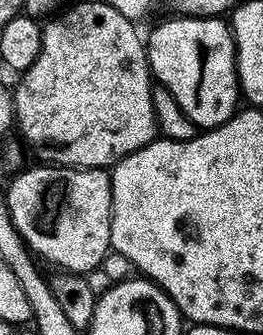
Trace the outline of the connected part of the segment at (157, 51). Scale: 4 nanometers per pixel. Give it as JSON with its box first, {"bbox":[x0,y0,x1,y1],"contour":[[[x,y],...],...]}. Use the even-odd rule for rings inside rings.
{"bbox":[145,17,241,129],"contour":[[[170,17],[159,23],[145,39],[147,63],[155,83],[168,90],[170,98],[196,128],[210,129],[227,123],[241,103],[239,70],[235,67],[235,37],[222,18]]]}

